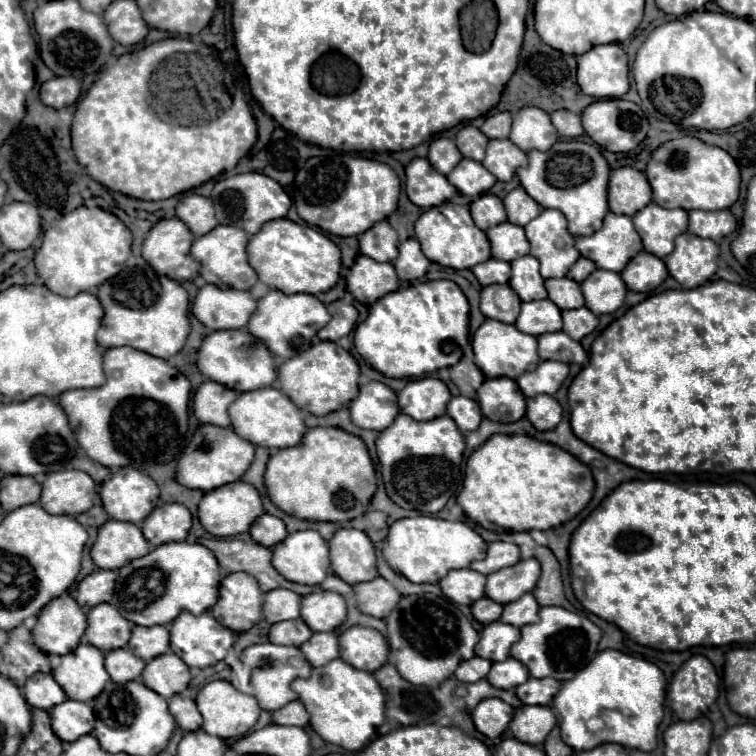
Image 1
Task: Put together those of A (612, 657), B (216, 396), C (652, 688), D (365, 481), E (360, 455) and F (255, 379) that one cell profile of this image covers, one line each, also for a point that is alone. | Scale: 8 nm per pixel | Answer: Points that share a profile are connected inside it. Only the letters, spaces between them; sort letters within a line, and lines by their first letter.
A C
B
D E
F

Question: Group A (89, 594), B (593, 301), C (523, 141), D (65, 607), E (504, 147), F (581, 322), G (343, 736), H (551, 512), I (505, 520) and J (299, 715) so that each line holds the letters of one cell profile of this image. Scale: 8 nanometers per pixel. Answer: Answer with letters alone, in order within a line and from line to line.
A
B
C
D
E
F
G
H I
J

